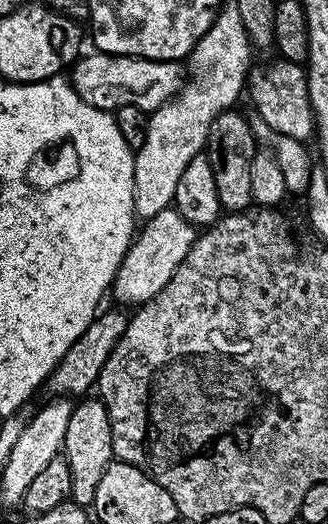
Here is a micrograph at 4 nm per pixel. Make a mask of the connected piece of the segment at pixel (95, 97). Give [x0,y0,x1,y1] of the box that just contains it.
[69,51,185,115]

